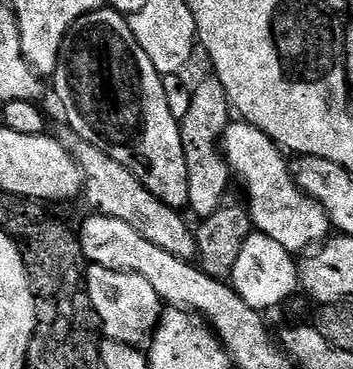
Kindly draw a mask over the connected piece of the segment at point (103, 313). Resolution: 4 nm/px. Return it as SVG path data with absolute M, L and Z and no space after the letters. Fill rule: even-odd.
M90 265L85 268L84 274L86 292L92 301L94 312L98 315L101 334L112 341L141 348L153 336L164 310L164 304L156 289L152 289L152 284L136 273Z

